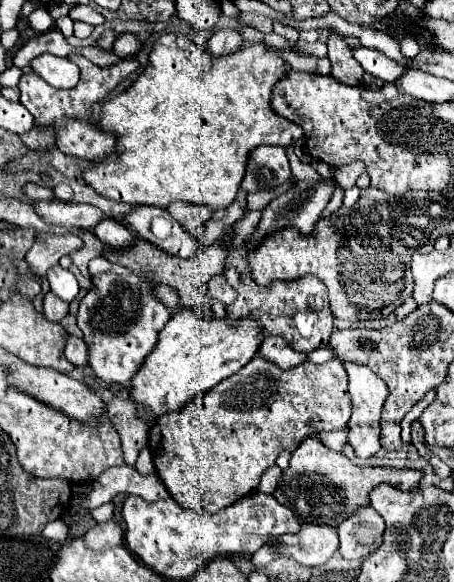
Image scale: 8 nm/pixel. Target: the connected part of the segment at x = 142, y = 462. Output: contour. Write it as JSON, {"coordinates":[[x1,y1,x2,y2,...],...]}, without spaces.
{"coordinates":[[144,447,136,459,136,465,134,465,140,473,152,473,154,471,154,463,152,463,152,455,150,455,150,449]]}

